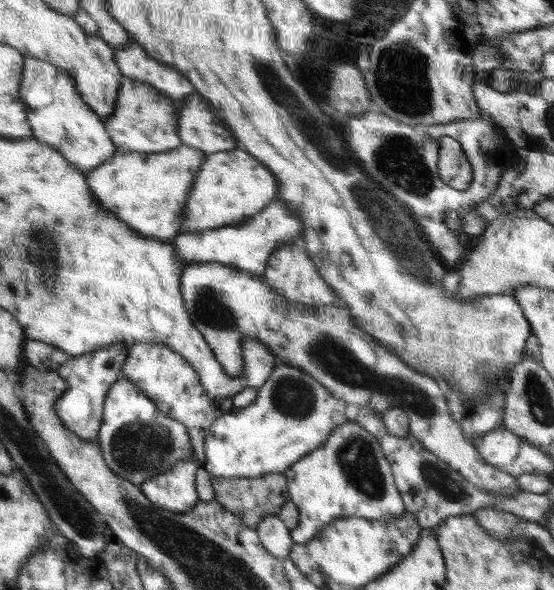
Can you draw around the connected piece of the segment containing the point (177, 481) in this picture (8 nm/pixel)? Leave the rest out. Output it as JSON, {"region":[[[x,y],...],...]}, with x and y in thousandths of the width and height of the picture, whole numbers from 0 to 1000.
{"region":[[[325,780],[303,800],[253,820],[269,849],[310,868],[339,868],[354,858],[354,802],[359,790],[347,780]]]}

